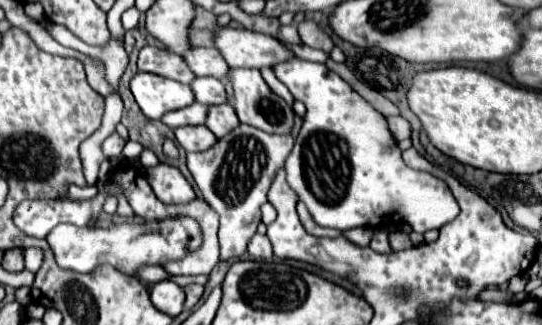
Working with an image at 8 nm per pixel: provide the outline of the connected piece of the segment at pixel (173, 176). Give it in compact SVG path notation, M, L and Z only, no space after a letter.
M160 162L152 168L144 168L144 176L158 200L162 200L164 204L184 204L196 198L192 186L182 176L182 172L170 164Z

